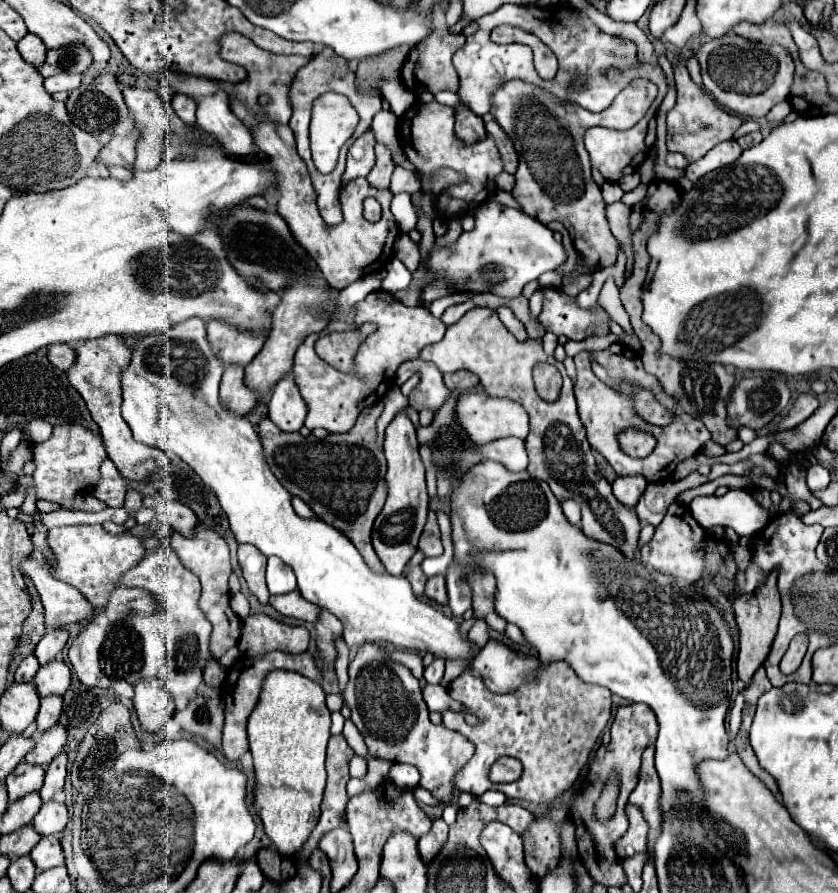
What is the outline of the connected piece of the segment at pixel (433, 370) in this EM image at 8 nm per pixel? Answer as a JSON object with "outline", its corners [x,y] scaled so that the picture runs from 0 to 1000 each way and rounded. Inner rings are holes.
{"outline":[[[500,403],[498,419],[502,421],[502,428],[488,441],[490,455],[495,459],[505,459],[505,457],[521,459],[536,446],[536,437],[529,430],[529,423],[526,423],[524,412],[519,408],[512,408],[512,405]]]}

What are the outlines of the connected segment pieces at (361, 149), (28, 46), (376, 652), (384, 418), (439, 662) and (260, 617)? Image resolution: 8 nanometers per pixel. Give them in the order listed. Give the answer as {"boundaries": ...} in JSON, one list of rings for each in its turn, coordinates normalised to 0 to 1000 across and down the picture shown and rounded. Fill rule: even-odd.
{"boundaries":[[[[438,146],[433,152],[428,152],[421,163],[416,166],[416,172],[414,172],[414,190],[409,195],[409,206],[412,208],[414,204],[428,199],[428,197],[438,197],[447,184],[447,170],[445,170],[445,163],[447,163],[447,155],[445,155],[445,148]]],[[[32,38],[27,45],[20,47],[20,54],[27,63],[30,69],[35,69],[37,74],[49,74],[54,69],[54,60],[56,60],[56,54],[51,52],[51,47],[42,40],[42,38]]],[[[436,719],[416,744],[416,764],[409,782],[419,795],[421,811],[436,826],[440,844],[498,858],[502,865],[500,880],[510,882],[524,898],[536,900],[541,891],[541,869],[564,847],[567,838],[553,822],[512,806],[502,766],[488,748],[467,739],[457,721]]],[[[474,432],[474,434],[469,434],[469,437],[462,441],[462,446],[459,446],[459,459],[457,459],[457,464],[455,464],[452,473],[450,473],[452,497],[457,497],[457,484],[459,484],[462,475],[471,468],[471,464],[474,464],[474,461],[479,461],[479,459],[481,459],[481,457],[486,457],[486,455],[488,455],[488,446],[479,441],[476,432]]],[[[519,737],[519,739],[507,748],[507,761],[510,761],[512,766],[521,766],[521,764],[526,764],[526,759],[529,759],[529,750],[531,750],[531,741],[529,741],[529,737]]],[[[304,688],[290,694],[290,710],[285,717],[288,732],[316,732],[335,728],[359,732],[366,728],[369,708],[359,701],[340,701],[316,688]]]]}

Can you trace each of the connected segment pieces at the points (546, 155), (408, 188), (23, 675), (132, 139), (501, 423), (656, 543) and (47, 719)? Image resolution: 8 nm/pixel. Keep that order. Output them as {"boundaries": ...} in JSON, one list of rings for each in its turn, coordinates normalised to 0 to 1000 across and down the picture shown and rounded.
{"boundaries":[[[[758,87],[736,105],[724,123],[708,128],[686,116],[672,116],[662,108],[617,90],[605,92],[591,103],[586,128],[612,157],[619,172],[619,188],[615,193],[617,208],[610,217],[631,242],[638,242],[648,251],[669,249],[677,255],[684,275],[693,287],[693,293],[677,309],[705,307],[715,300],[729,298],[736,289],[736,269],[732,267],[722,244],[717,213],[705,199],[705,184],[696,163],[696,150],[705,141],[751,146],[770,130],[782,112],[782,105],[784,96],[779,92]]],[[[474,186],[471,193],[469,193],[464,213],[467,213],[469,217],[474,217],[474,215],[488,215],[488,217],[495,217],[495,215],[502,213],[502,204],[500,204],[500,199],[498,199],[498,206],[495,206],[495,195],[493,195],[490,190],[483,190],[483,188]]],[[[37,730],[35,735],[30,735],[18,753],[18,761],[20,764],[30,764],[30,761],[37,761],[42,755],[44,755],[44,748],[47,748],[47,739],[42,739],[42,732]]],[[[161,143],[161,148],[156,148],[152,152],[135,152],[132,159],[121,168],[118,181],[123,181],[128,188],[149,186],[156,190],[159,181],[161,181],[163,148],[166,148],[166,143]]],[[[557,439],[548,443],[545,468],[548,468],[548,475],[562,488],[562,493],[569,495],[572,499],[605,488],[617,488],[626,493],[631,486],[631,464],[619,450],[612,450],[607,446],[588,446],[579,439]]],[[[801,564],[791,585],[782,591],[777,607],[772,607],[765,614],[765,629],[772,636],[779,636],[784,641],[791,641],[791,643],[798,643],[803,647],[820,649],[827,654],[839,643],[839,634],[841,634],[839,616],[844,616],[841,594],[827,582],[827,578],[817,564]]],[[[73,779],[49,782],[49,793],[47,793],[47,800],[44,800],[44,813],[47,813],[49,820],[68,811],[73,793],[75,793],[75,782]]]]}

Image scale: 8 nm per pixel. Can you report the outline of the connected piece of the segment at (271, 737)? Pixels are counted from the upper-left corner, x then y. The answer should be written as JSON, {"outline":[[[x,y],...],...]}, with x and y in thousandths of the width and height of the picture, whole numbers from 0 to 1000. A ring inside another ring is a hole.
{"outline":[[[323,750],[311,768],[309,786],[297,802],[295,824],[304,856],[304,900],[311,905],[316,934],[339,959],[351,959],[369,938],[382,914],[388,885],[388,838],[393,829],[395,797],[388,791],[385,770],[357,753]]]}

